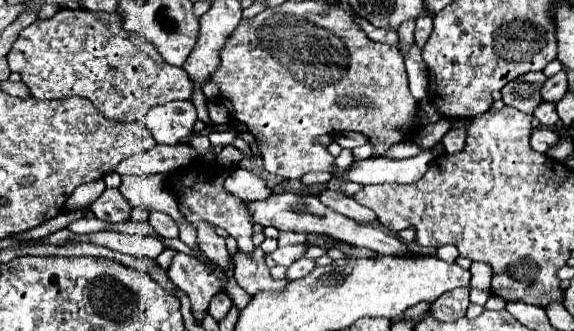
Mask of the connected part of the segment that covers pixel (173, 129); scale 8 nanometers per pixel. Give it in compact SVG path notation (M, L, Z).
M176 100L152 108L144 116L144 124L158 144L178 144L192 134L196 108L190 100Z

